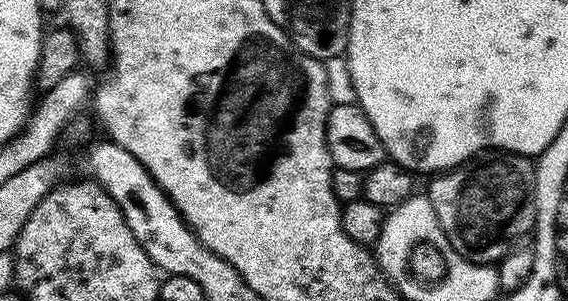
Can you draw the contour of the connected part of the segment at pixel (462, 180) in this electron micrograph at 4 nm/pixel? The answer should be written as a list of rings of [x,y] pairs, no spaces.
[[[483,151],[470,158],[465,165],[455,169],[447,169],[429,178],[430,186],[424,189],[425,196],[432,203],[432,211],[436,211],[436,219],[440,219],[440,227],[452,243],[452,247],[460,255],[478,265],[497,266],[510,250],[519,244],[521,237],[529,238],[535,232],[538,212],[536,211],[536,165],[523,153],[505,151]]]

